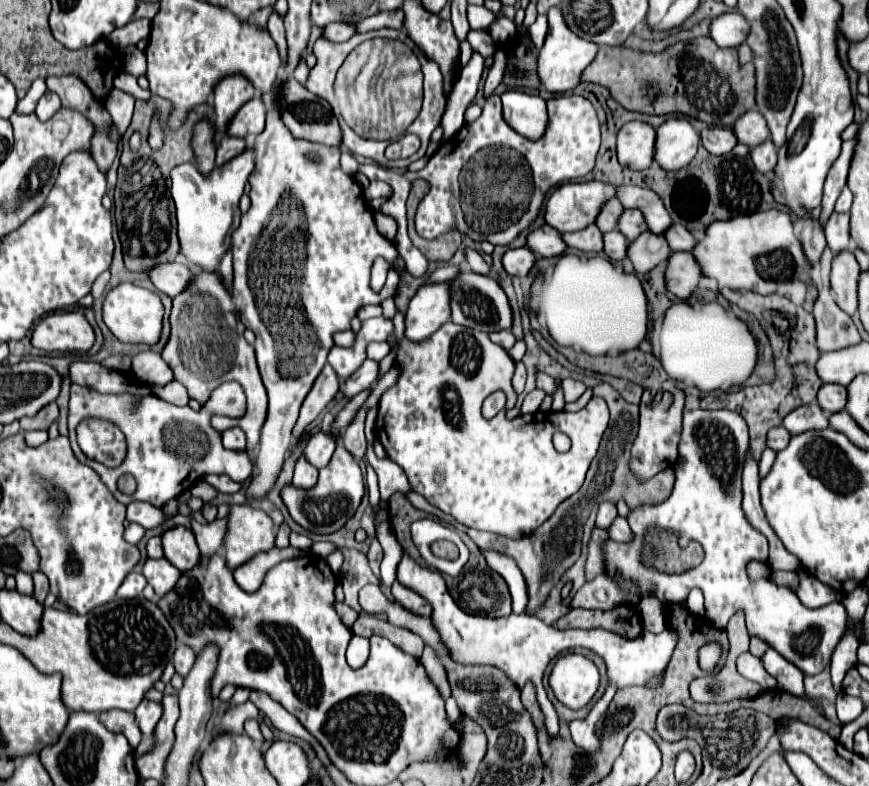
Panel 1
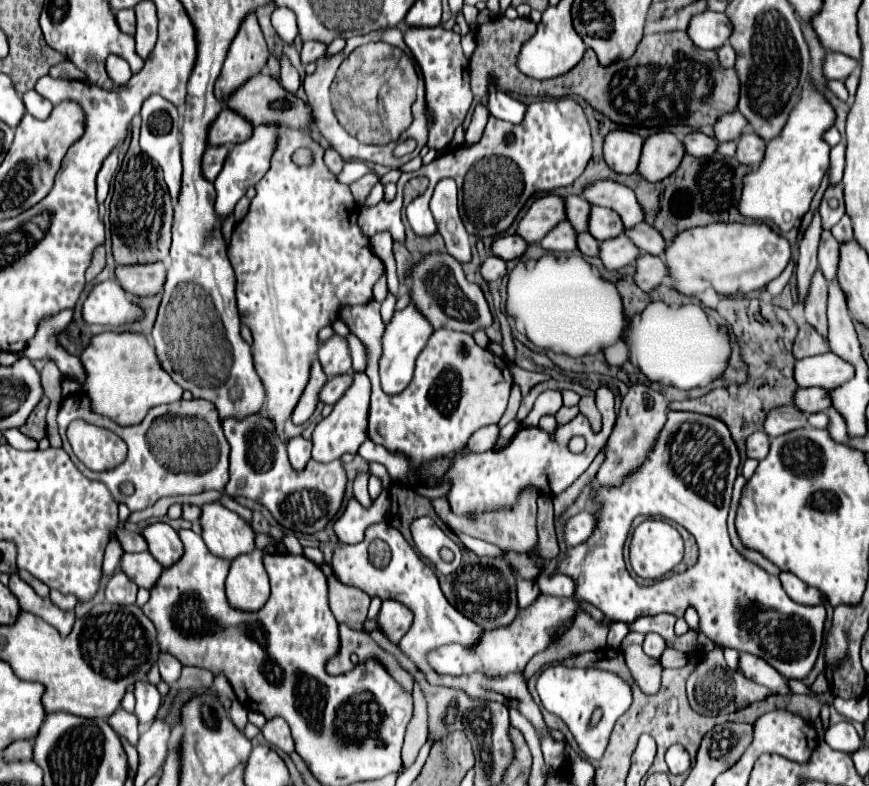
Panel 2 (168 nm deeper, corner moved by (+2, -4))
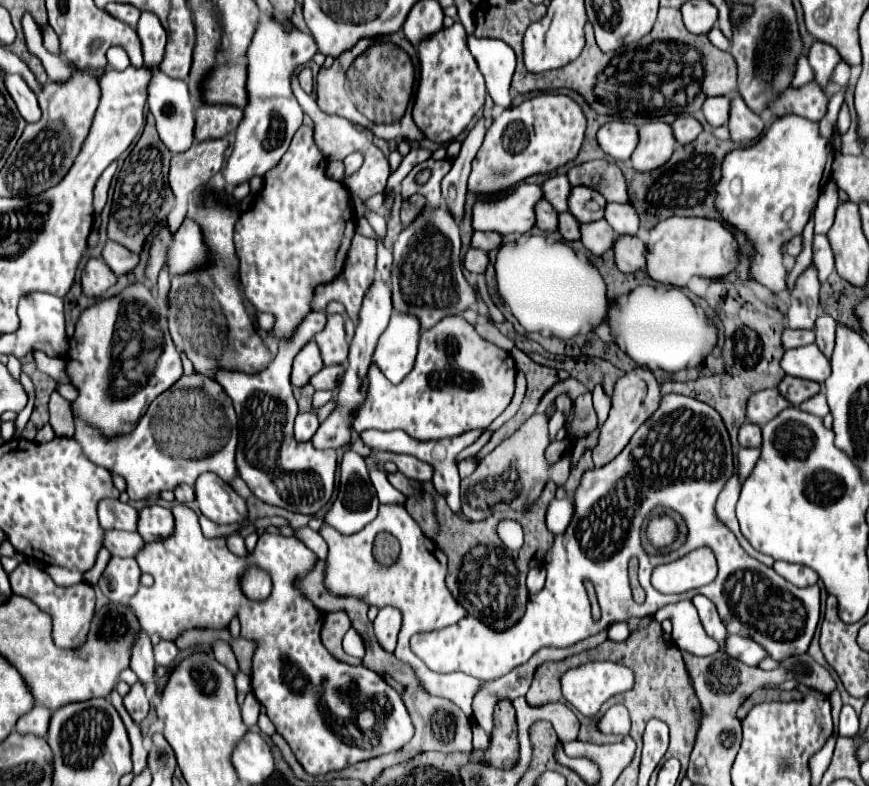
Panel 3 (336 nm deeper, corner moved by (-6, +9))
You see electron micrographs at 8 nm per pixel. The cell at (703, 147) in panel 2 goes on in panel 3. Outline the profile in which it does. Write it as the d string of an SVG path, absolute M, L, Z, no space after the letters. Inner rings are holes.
M680 117L672 123L672 135L680 145L694 141L702 133L702 125L692 117Z

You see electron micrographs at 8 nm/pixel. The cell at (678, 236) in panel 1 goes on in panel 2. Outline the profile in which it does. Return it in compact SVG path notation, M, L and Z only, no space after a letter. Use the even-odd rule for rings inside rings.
M646 222L634 226L632 230L624 230L626 236L632 238L632 242L646 254L654 254L654 256L660 256L664 258L664 246L668 246L668 242L664 240L664 236L654 228L654 226L648 226Z

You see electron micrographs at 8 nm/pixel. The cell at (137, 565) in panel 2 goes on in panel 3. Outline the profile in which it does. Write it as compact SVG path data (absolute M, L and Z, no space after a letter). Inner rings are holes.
M104 531L104 549L110 551L110 555L118 555L118 557L136 557L136 553L144 547L144 539L138 533L124 533L124 531Z

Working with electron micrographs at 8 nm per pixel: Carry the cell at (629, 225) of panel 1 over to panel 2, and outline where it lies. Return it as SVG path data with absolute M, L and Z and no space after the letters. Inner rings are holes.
M594 206L590 212L590 230L588 230L596 240L608 240L616 238L624 232L624 224L620 222L618 214L608 208L598 208Z

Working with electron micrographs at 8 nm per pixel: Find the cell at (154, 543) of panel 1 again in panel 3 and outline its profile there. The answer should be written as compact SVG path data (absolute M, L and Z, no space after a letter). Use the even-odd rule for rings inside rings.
M102 499L98 505L98 519L102 529L136 531L138 511L120 499Z

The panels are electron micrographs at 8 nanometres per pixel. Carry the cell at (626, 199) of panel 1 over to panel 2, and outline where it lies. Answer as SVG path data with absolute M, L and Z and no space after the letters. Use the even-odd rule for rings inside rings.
M612 180L596 182L584 190L584 198L594 206L606 206L616 210L626 228L644 222L644 208L640 206L640 202L636 202L634 190L624 184Z

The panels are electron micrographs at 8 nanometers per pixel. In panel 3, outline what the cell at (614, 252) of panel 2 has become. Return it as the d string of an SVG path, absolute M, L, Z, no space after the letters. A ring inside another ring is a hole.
M604 219L592 221L590 225L580 223L580 241L584 249L588 249L594 255L602 255L604 251L612 249L614 239L616 239L616 233Z

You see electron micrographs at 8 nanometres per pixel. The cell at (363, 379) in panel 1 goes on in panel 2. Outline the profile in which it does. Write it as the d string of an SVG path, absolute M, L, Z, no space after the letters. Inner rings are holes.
M350 372L330 378L320 392L320 400L324 404L336 404L344 396L344 390L348 390L350 384L352 384L352 374Z

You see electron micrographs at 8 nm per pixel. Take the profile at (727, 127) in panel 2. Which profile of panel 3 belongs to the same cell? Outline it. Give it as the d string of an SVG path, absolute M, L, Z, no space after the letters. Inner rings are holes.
M708 97L708 101L704 101L702 105L702 113L712 127L726 125L728 111L730 111L728 97Z

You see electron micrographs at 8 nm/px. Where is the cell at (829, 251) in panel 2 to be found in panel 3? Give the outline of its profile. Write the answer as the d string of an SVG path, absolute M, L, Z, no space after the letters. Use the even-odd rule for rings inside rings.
M814 235L812 251L814 251L812 263L814 263L816 271L818 271L820 283L824 283L828 279L828 275L834 271L834 255L832 255L828 237L826 235Z

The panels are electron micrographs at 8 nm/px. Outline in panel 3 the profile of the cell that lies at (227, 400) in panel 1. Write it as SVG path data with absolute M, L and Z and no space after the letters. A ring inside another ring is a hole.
M200 373L182 375L170 389L158 395L132 433L104 441L96 429L76 421L74 439L92 463L126 479L130 499L146 499L180 483L194 485L206 471L220 475L228 483L238 477L238 423L232 399L224 393L222 385Z

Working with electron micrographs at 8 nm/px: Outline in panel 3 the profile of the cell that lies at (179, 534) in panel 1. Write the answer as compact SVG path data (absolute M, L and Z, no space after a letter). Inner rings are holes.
M148 505L138 513L138 529L144 541L160 541L172 535L174 517L172 511L162 505Z

